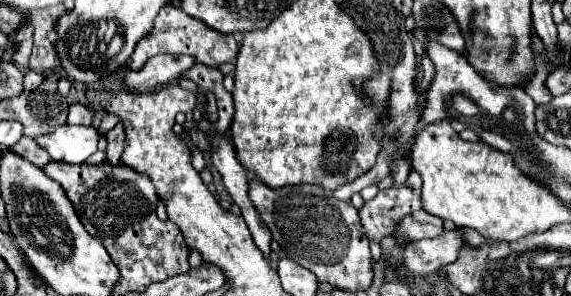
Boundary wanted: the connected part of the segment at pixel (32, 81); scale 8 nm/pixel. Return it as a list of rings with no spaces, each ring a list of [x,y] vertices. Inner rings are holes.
[[[25,71],[25,91],[33,91],[37,89],[41,83],[45,81],[45,75],[41,73],[35,73],[35,71]]]

